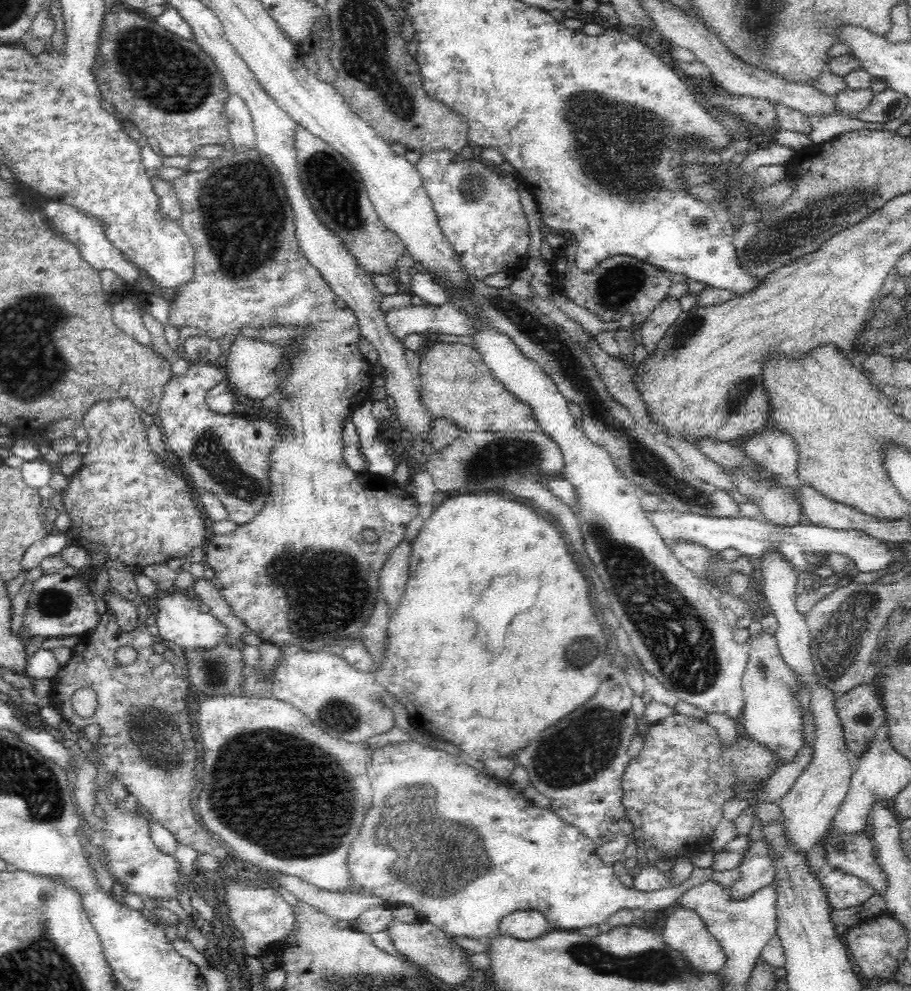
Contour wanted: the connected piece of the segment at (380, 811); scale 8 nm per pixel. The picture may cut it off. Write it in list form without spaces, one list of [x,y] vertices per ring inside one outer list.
[[[408,740],[401,743],[388,743],[376,749],[376,752],[370,756],[372,758],[368,760],[366,768],[368,768],[367,775],[370,779],[370,786],[372,786],[372,802],[370,802],[370,810],[364,814],[362,830],[357,833],[346,850],[348,879],[352,881],[352,885],[357,891],[380,898],[389,909],[397,906],[414,908],[424,921],[428,921],[449,938],[490,938],[497,933],[502,918],[511,912],[528,909],[538,910],[545,914],[554,930],[576,931],[585,926],[603,926],[609,922],[610,916],[622,909],[636,910],[636,908],[640,908],[640,910],[648,911],[668,907],[674,902],[676,903],[687,890],[705,883],[710,877],[709,870],[694,868],[690,878],[686,878],[684,882],[680,882],[678,886],[672,886],[672,888],[660,888],[660,890],[652,890],[652,892],[638,892],[636,889],[626,888],[615,877],[612,866],[607,866],[598,859],[595,844],[591,844],[591,841],[587,840],[574,826],[565,824],[549,810],[532,806],[522,793],[512,792],[508,785],[504,786],[504,783],[498,783],[495,778],[490,780],[490,776],[485,776],[478,770],[469,767],[464,763],[464,759],[452,750],[434,747],[434,745],[425,747]]]

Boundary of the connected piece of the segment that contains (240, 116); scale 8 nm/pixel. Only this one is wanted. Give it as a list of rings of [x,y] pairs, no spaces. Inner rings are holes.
[[[237,92],[229,93],[225,111],[230,124],[233,145],[230,148],[242,152],[255,146],[255,133],[249,106]]]

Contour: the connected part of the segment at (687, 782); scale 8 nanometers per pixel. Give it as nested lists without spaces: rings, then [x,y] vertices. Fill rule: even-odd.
[[[678,713],[650,725],[646,731],[644,746],[640,754],[628,763],[622,779],[624,807],[627,811],[626,816],[632,821],[637,844],[643,840],[649,851],[656,851],[662,855],[672,856],[678,853],[679,849],[688,849],[690,853],[698,847],[697,839],[701,833],[709,838],[707,843],[711,841],[716,822],[723,818],[722,802],[730,796],[730,786],[734,784],[736,776],[747,780],[754,790],[759,787],[760,782],[769,778],[772,770],[781,768],[774,763],[772,755],[766,749],[747,735],[739,736],[731,751],[720,754],[716,733],[710,725]]]

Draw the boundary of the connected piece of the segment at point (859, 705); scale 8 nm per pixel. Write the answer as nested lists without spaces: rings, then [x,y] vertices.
[[[881,670],[873,678],[868,678],[866,682],[851,688],[843,697],[837,699],[835,705],[843,724],[845,743],[850,751],[859,756],[866,750],[866,744],[872,738],[872,734],[880,726],[886,724],[889,717],[888,706],[885,705],[883,699],[883,674],[881,674]]]

